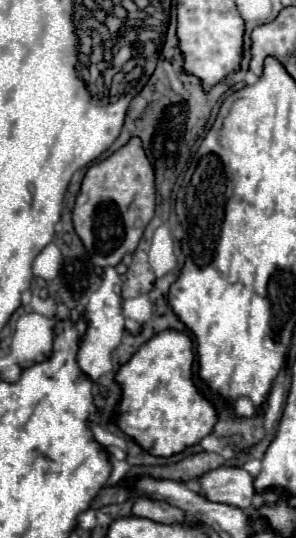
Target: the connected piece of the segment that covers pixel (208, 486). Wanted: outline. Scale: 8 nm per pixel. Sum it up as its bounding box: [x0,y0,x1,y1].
[196,468,276,510]

